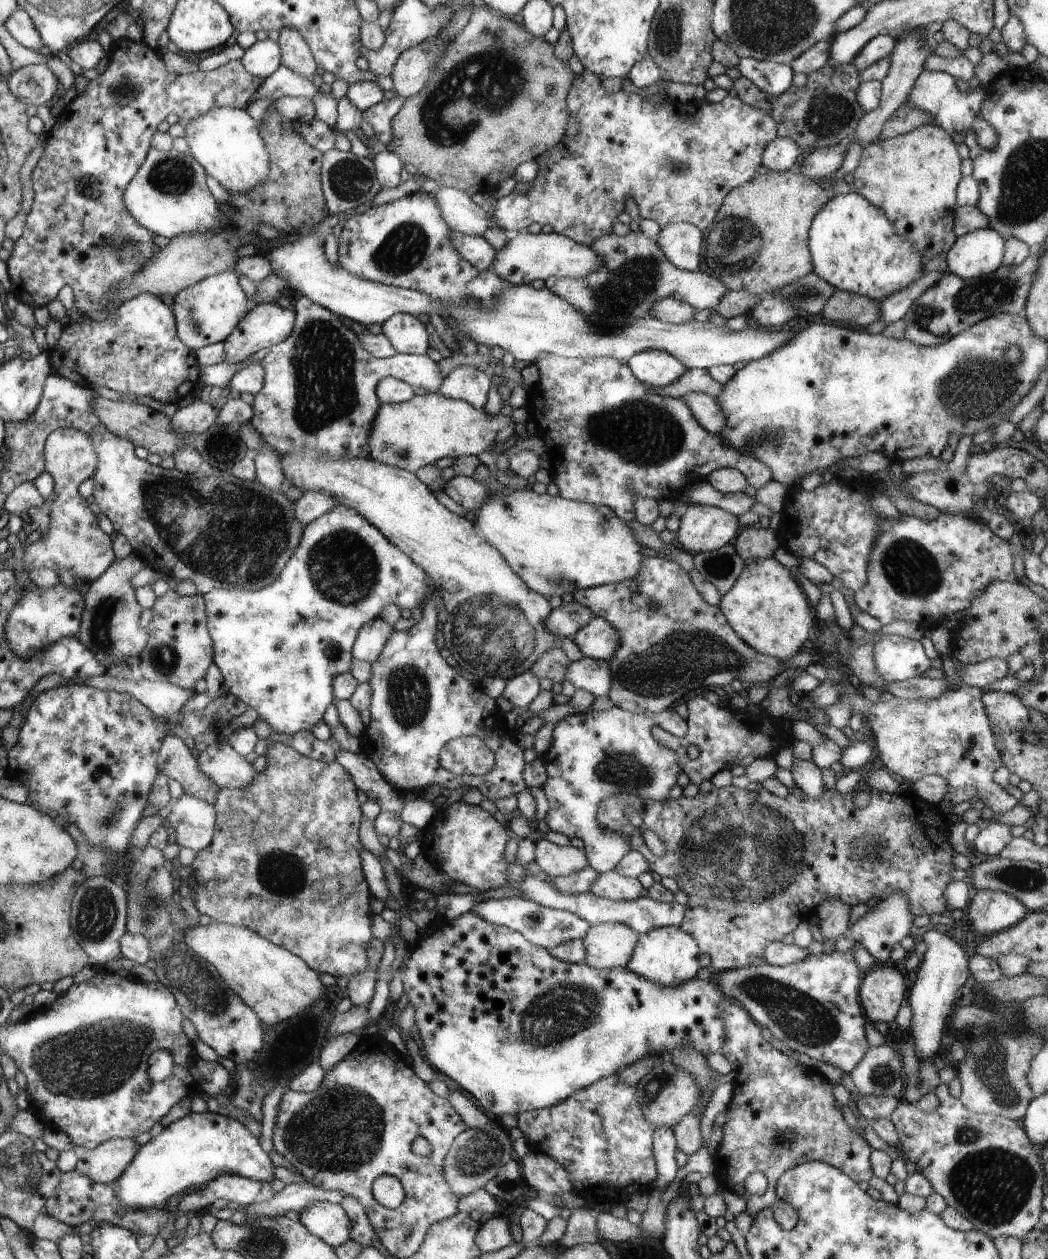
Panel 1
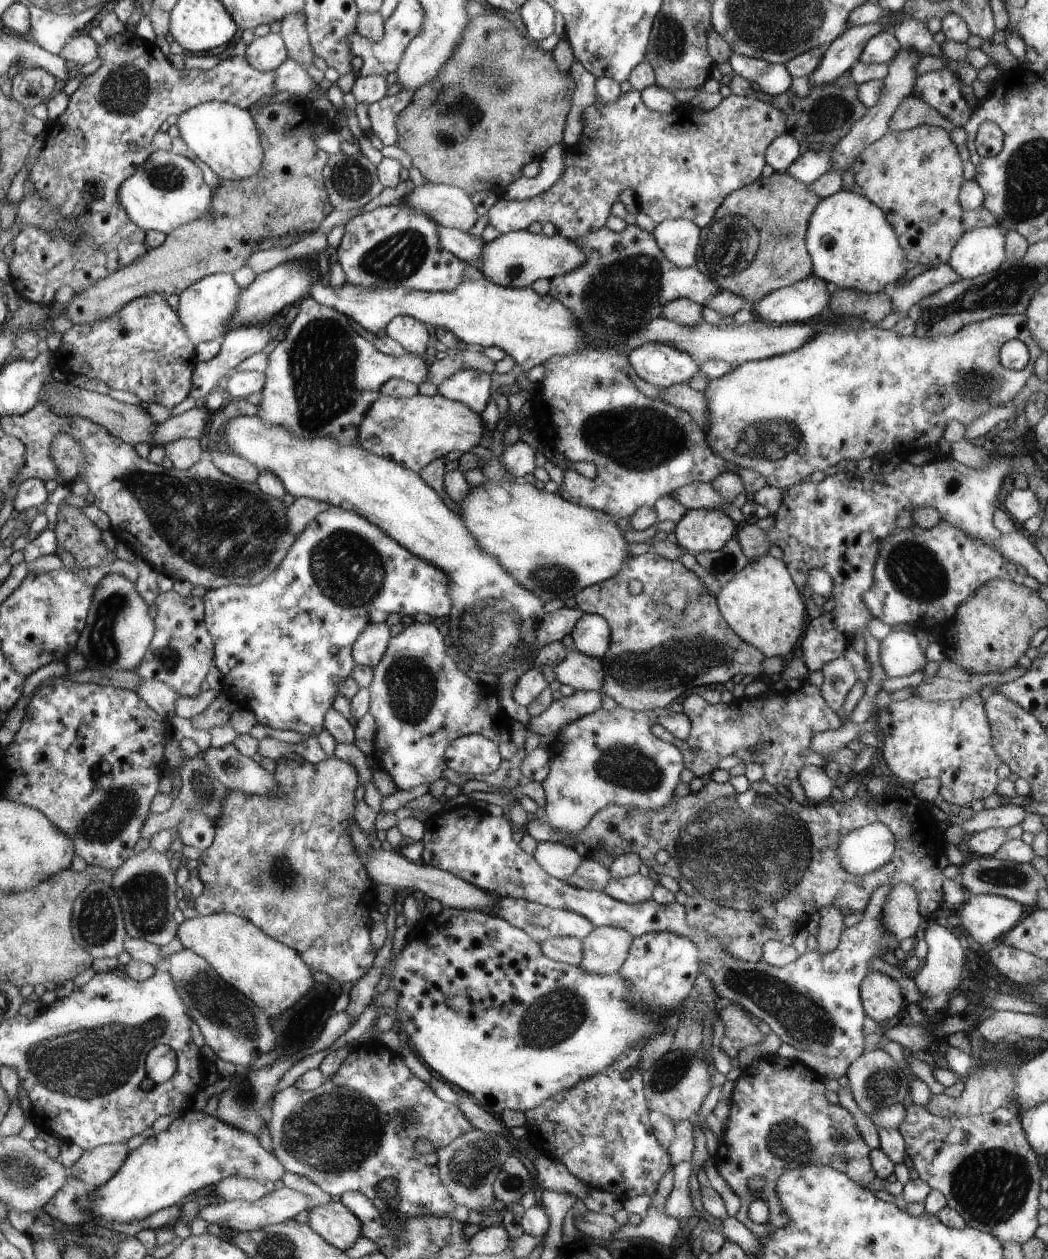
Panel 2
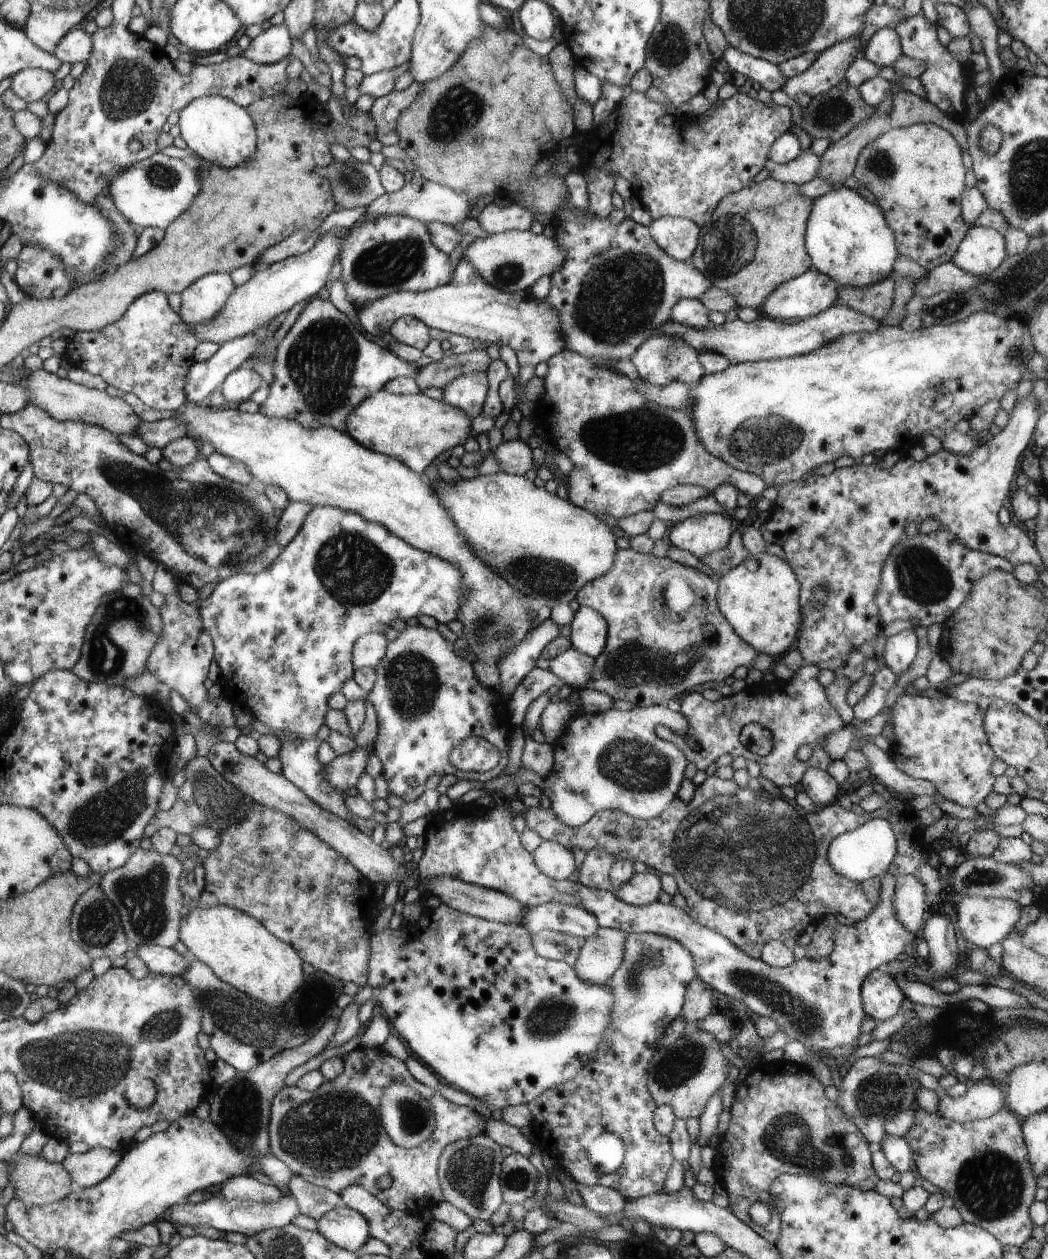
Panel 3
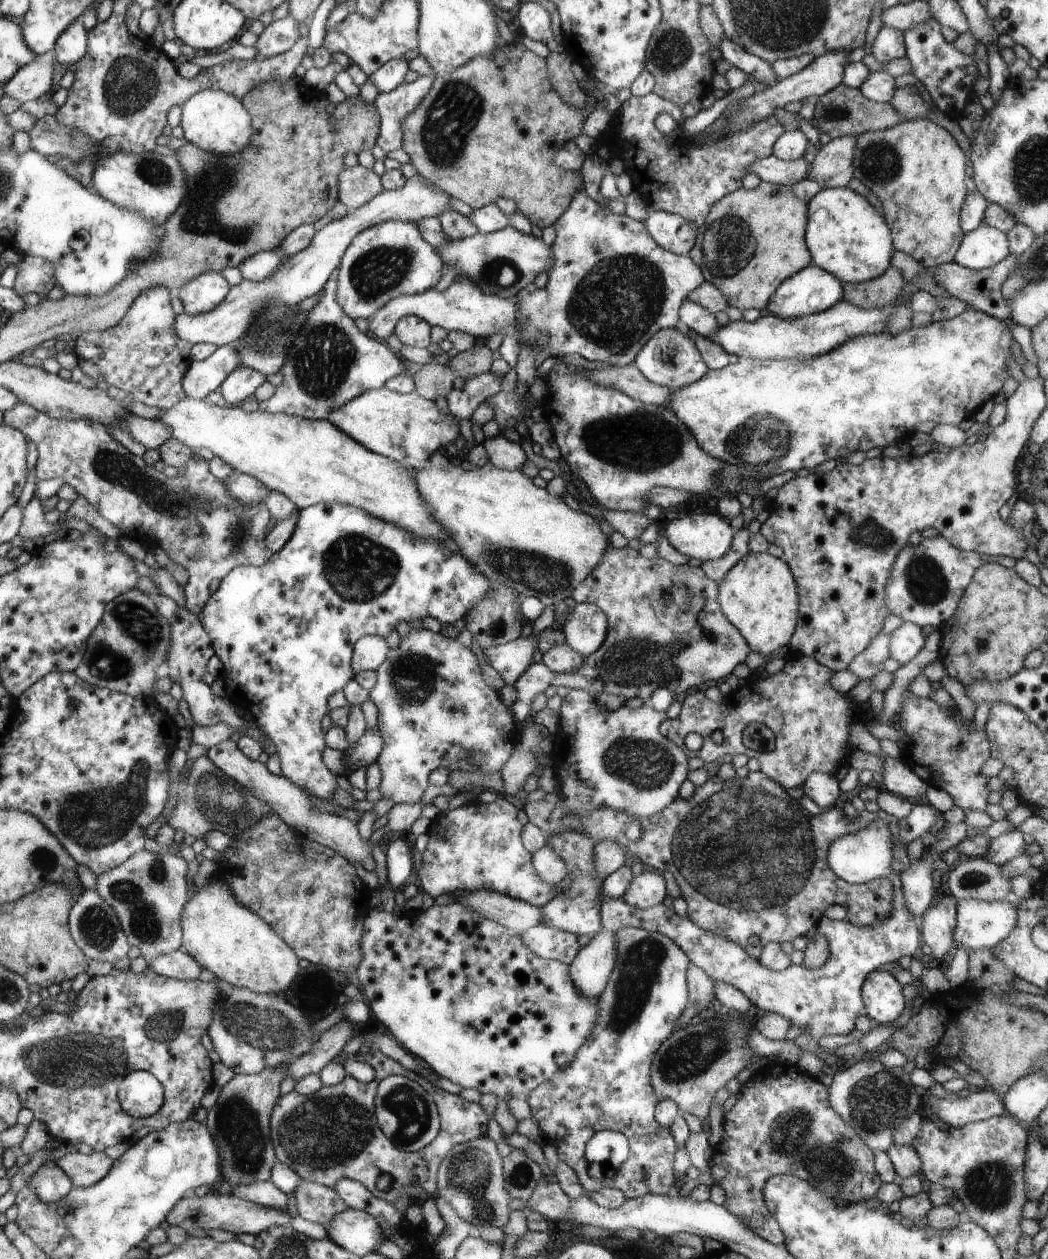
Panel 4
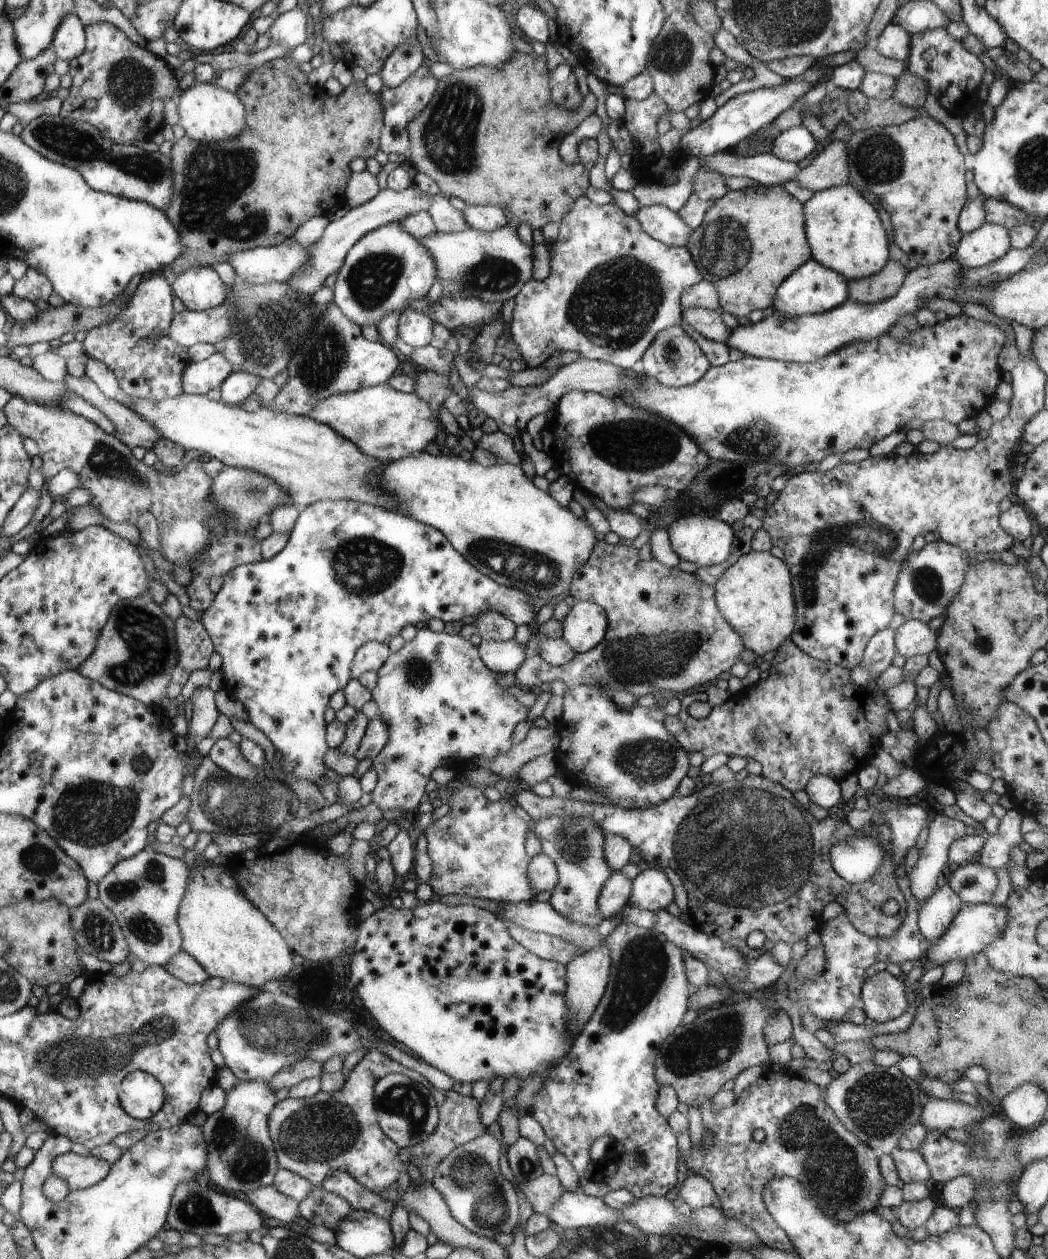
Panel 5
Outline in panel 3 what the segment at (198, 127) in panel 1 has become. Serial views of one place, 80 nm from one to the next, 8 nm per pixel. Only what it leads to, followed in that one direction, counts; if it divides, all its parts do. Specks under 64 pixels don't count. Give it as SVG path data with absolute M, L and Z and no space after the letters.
M210 95L193 100L179 112L180 136L194 154L203 161L218 164L220 168L240 168L254 158L256 133L252 114L226 97Z

